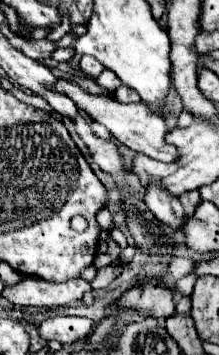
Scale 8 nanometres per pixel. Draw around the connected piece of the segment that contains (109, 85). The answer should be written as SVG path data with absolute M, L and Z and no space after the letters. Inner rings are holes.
M104 69L104 71L98 75L96 83L98 83L100 87L104 87L104 89L110 89L110 91L116 91L116 89L122 85L122 81L116 79L116 75L114 75L110 69Z

